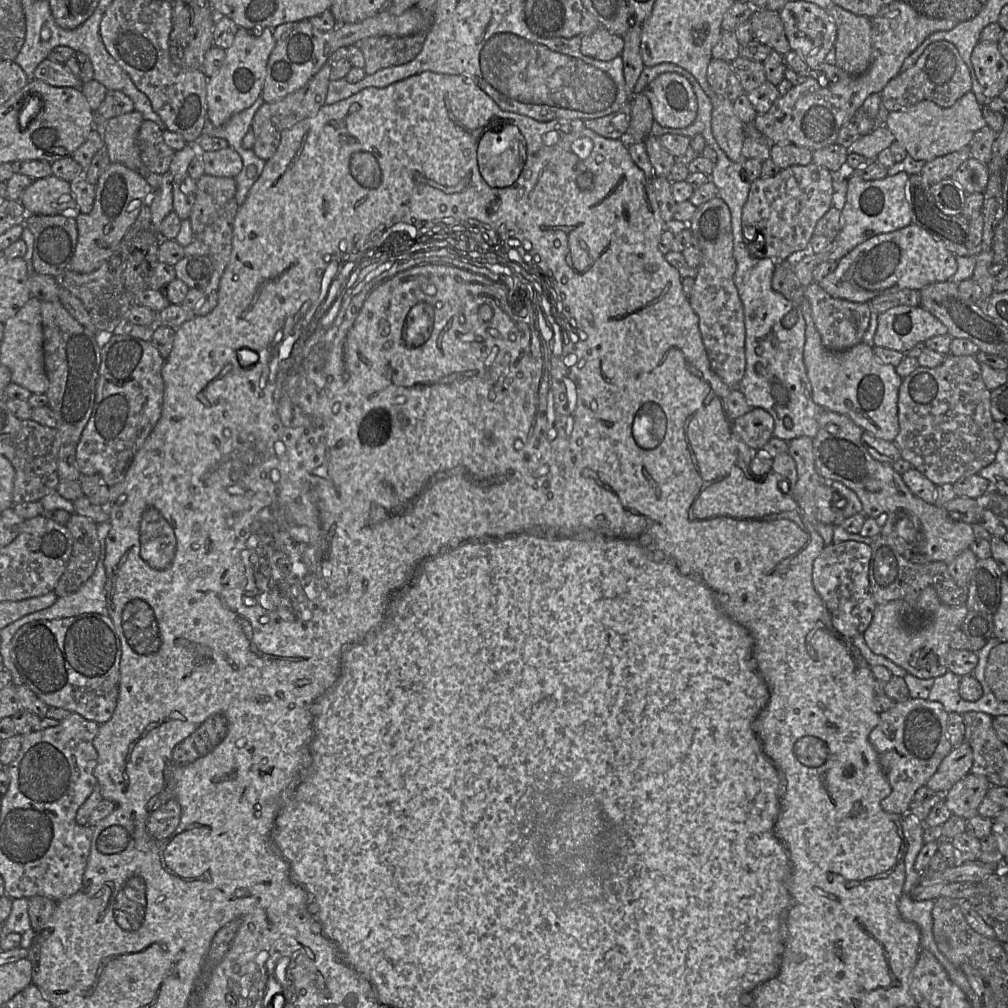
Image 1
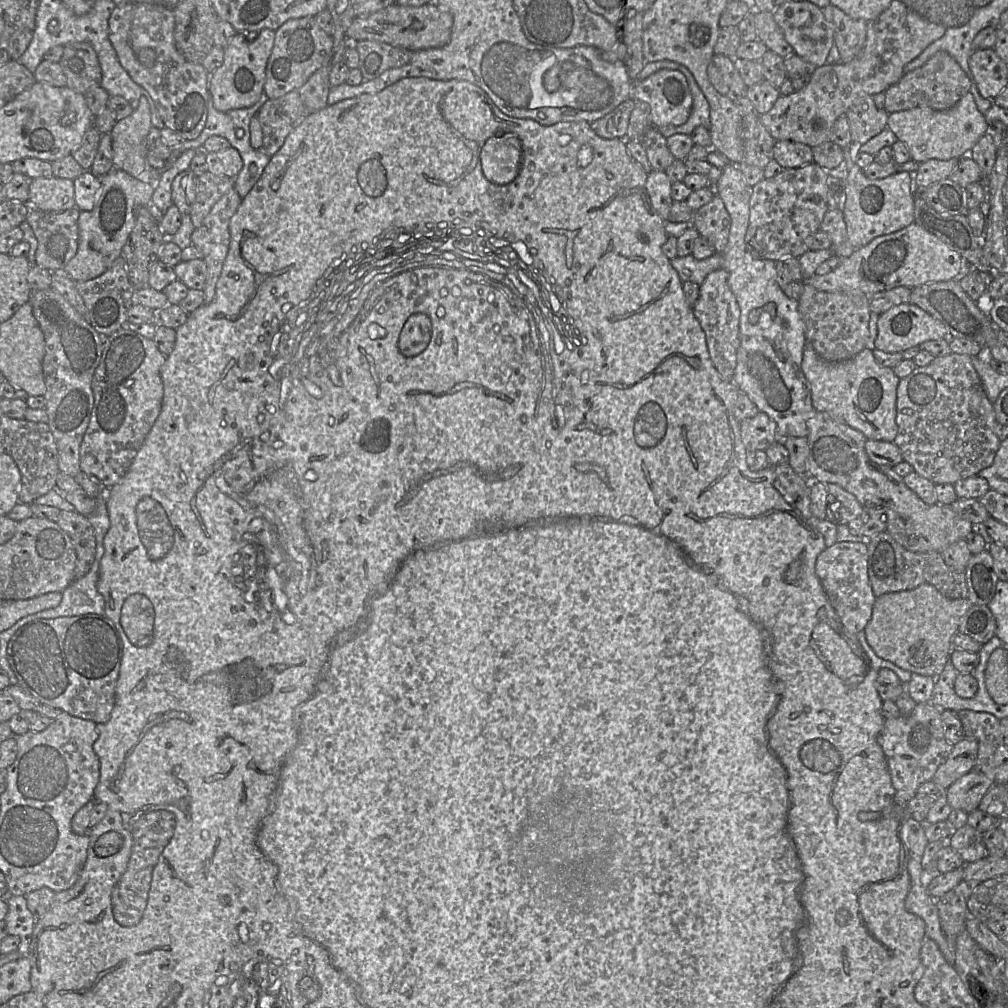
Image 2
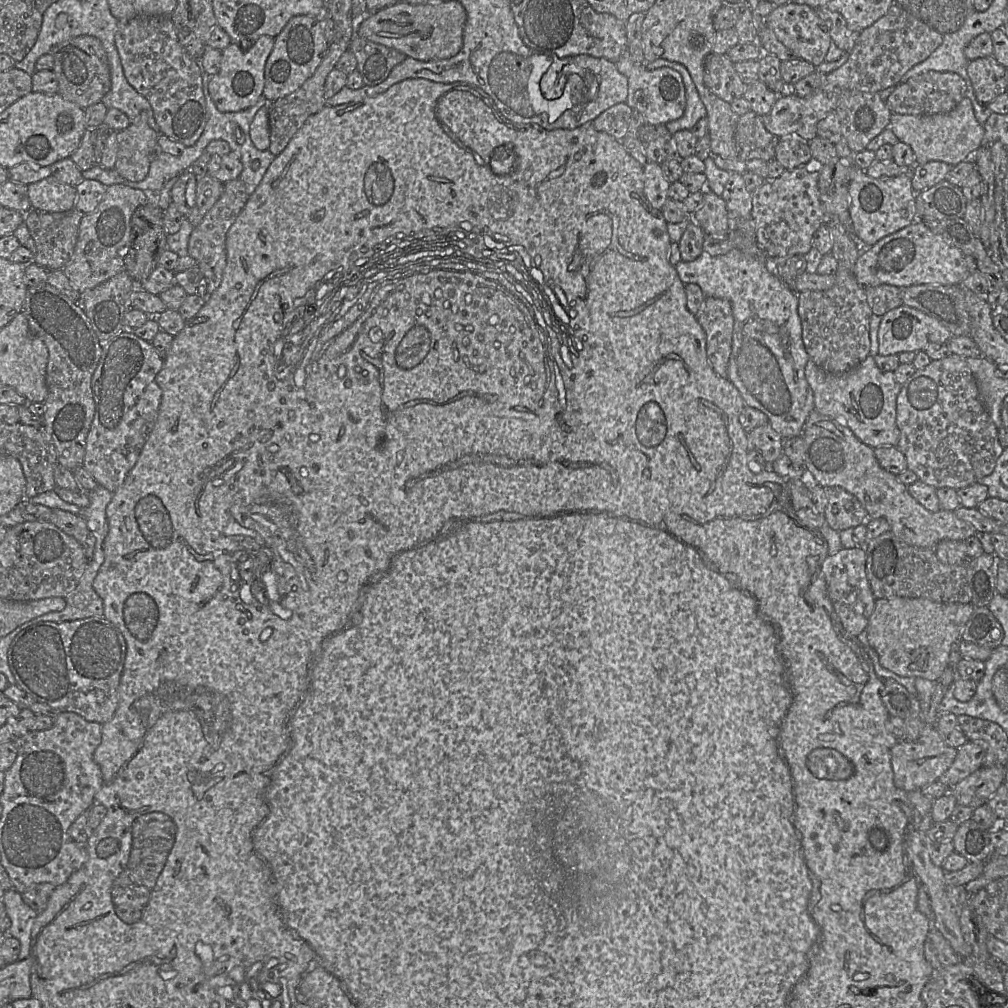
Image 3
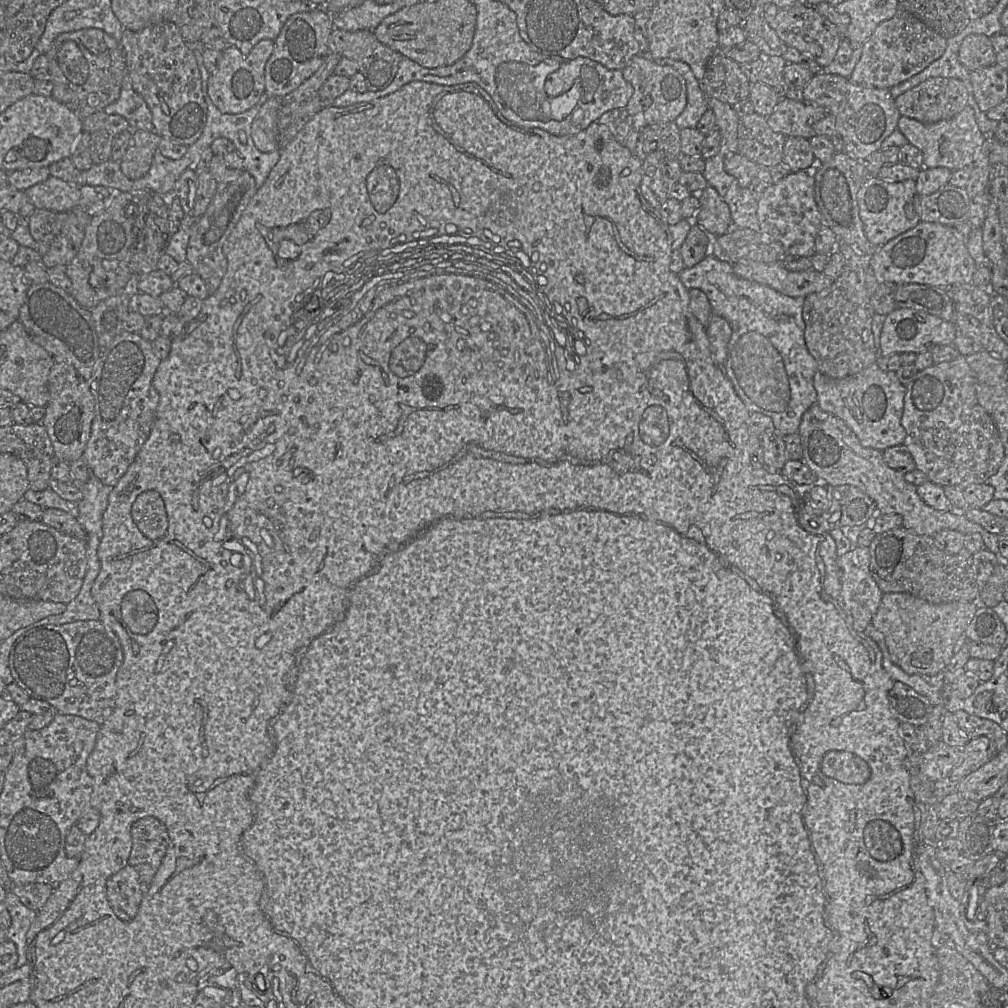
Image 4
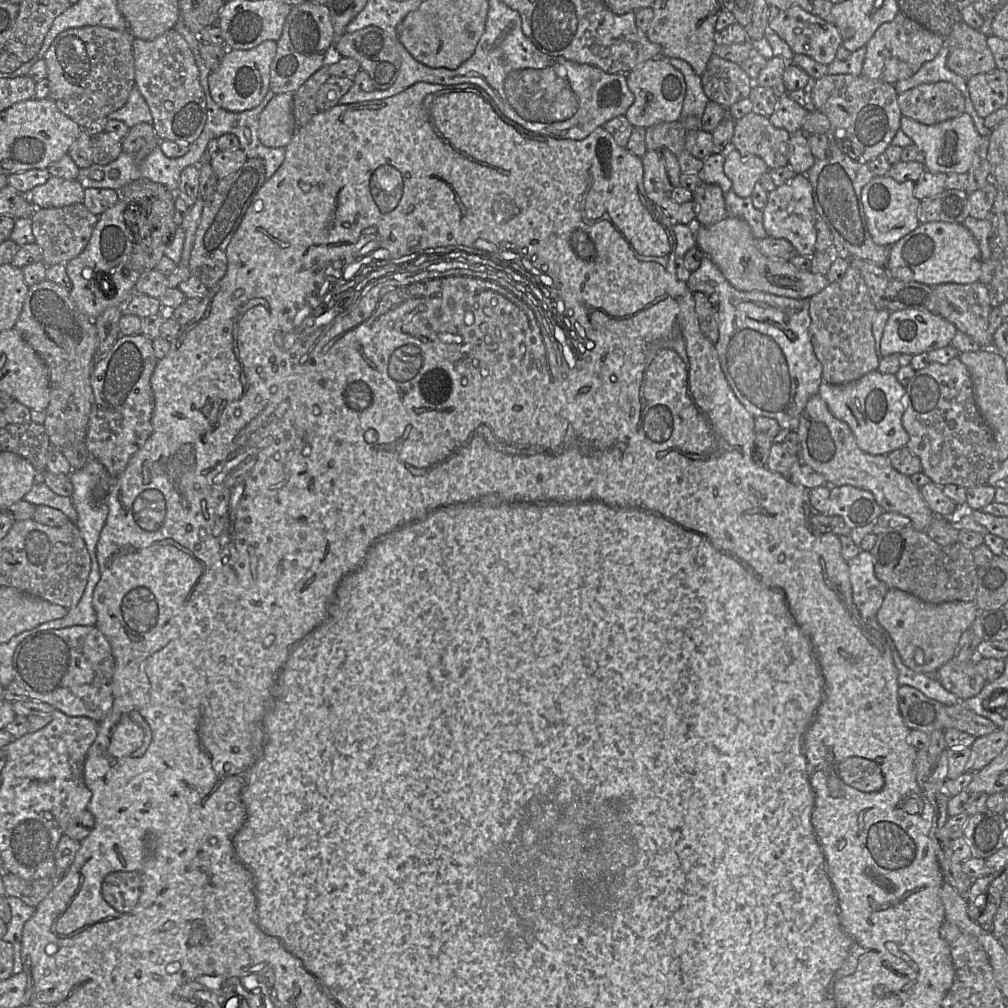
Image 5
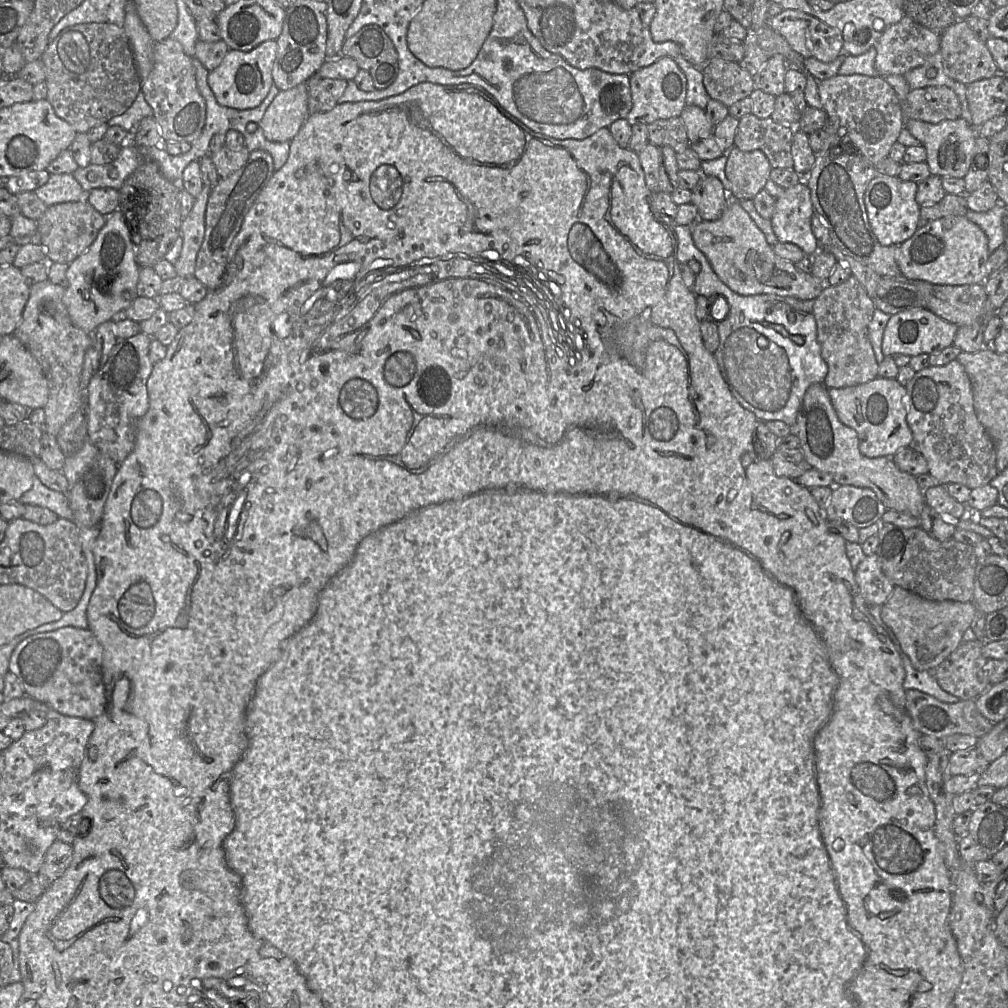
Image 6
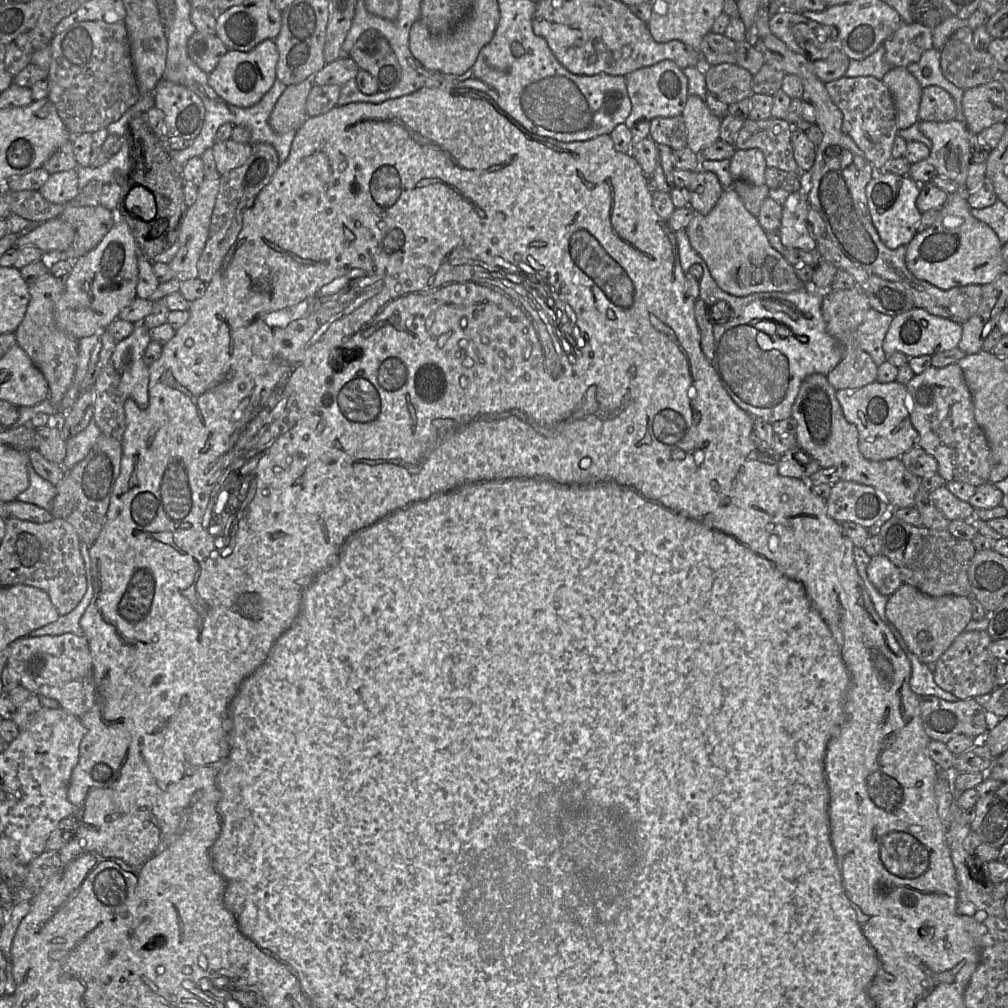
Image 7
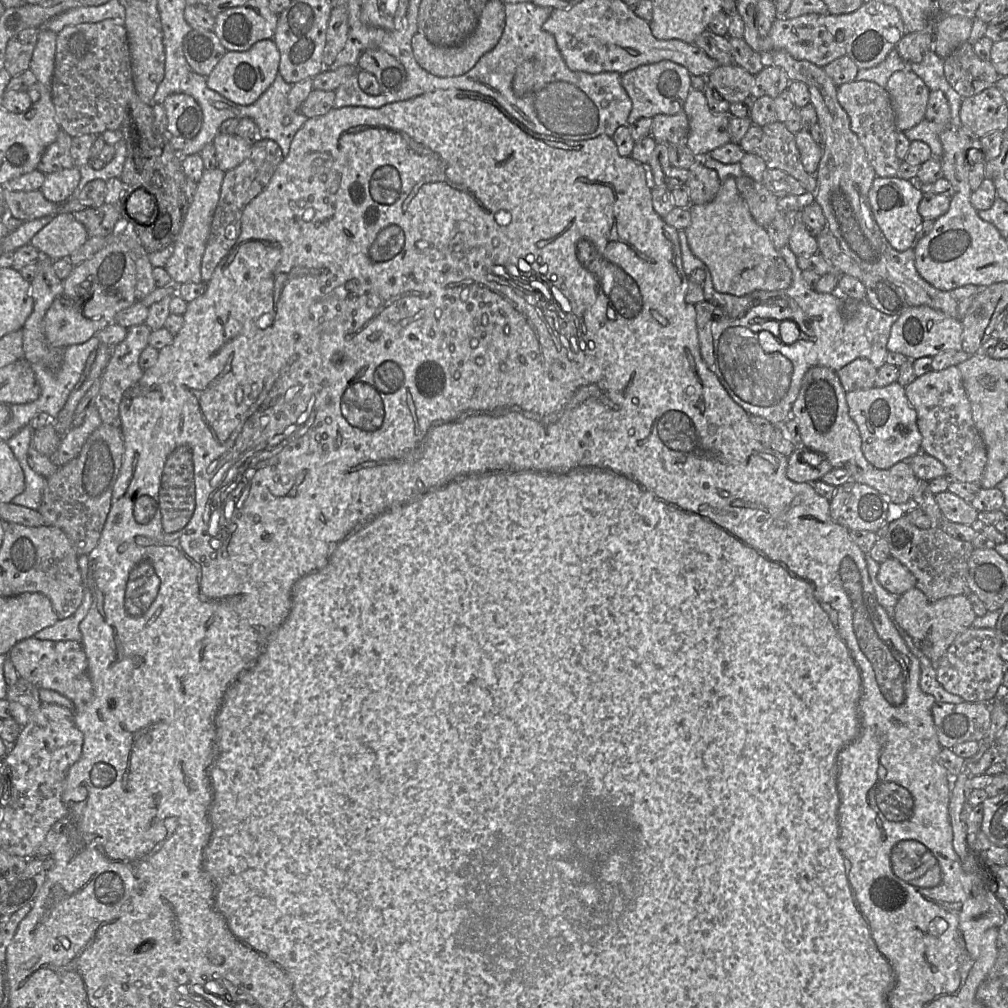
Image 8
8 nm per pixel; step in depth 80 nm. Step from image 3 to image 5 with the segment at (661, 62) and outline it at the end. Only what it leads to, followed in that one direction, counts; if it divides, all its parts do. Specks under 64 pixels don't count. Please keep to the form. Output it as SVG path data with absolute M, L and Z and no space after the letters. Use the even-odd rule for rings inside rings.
M677 58L663 59L679 70L683 74L686 82L686 95L684 98L680 121L683 122L687 117L702 118L709 99L702 88L701 76L697 75L692 67L683 60Z

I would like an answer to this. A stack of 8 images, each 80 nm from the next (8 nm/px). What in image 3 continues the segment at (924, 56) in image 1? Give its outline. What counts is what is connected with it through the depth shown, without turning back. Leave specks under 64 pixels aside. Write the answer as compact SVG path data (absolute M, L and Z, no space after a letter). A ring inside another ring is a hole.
M930 70L911 77L904 83L899 83L886 100L886 105L892 113L907 115L932 115L947 113L966 97L967 85L964 79L954 72Z

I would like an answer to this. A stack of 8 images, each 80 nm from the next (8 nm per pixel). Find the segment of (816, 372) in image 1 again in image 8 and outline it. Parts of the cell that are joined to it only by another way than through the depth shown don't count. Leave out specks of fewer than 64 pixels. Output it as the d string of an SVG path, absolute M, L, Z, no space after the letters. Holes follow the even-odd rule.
M898 382L885 387L872 387L846 393L849 416L857 424L861 448L866 460L878 469L889 469L921 450L922 435L917 426L917 413L910 405L905 388Z

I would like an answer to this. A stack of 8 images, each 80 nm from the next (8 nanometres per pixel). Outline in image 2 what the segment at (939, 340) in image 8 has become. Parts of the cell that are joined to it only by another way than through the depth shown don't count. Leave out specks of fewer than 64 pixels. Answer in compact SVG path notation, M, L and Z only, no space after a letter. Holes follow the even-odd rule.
M903 303L879 315L875 348L902 353L931 340L951 341L945 326L918 306Z

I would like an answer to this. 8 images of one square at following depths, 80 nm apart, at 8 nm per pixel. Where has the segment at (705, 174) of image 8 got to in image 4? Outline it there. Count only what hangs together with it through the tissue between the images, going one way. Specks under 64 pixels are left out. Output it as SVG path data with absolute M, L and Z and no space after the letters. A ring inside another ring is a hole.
M706 186L699 194L695 223L707 235L718 235L729 227L729 212L723 196Z

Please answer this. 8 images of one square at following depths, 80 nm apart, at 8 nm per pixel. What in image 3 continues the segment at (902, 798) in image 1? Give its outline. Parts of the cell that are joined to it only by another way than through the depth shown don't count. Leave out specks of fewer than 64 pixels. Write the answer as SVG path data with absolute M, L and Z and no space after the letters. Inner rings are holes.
M925 724L915 741L898 741L891 748L891 765L894 784L907 793L921 790L935 782L952 765L957 755L957 748L948 746L942 739L937 726Z

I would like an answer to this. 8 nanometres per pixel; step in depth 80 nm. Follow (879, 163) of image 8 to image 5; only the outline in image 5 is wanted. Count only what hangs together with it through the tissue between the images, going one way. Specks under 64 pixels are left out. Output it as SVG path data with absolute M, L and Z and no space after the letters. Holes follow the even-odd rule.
M827 74L812 80L808 88L808 95L809 106L827 116L831 129L837 132L837 139L849 141L848 155L859 162L868 163L880 154L884 154L900 129L902 114L897 101L898 93L893 84L870 79L864 75Z

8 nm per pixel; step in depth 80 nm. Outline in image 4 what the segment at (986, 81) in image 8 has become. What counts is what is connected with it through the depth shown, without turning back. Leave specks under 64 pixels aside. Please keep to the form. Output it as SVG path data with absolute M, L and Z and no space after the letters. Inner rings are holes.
M966 35L957 46L956 59L967 70L993 64L994 50L990 44L989 35Z

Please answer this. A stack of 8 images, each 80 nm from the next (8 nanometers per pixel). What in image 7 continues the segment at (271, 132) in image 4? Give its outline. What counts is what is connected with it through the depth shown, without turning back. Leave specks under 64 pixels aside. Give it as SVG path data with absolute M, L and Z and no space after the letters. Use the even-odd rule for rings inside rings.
M306 79L286 87L269 117L269 124L276 133L285 133L301 127L308 117L306 102L313 85L311 79Z

